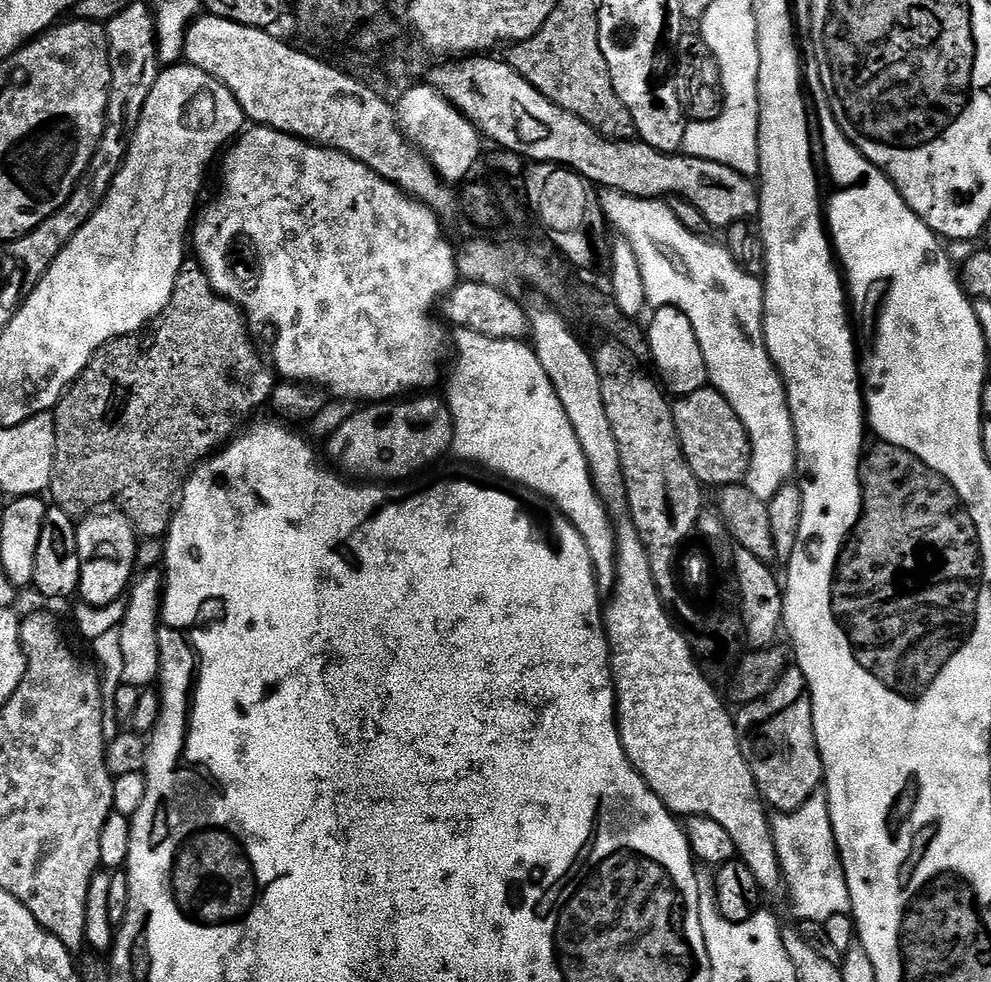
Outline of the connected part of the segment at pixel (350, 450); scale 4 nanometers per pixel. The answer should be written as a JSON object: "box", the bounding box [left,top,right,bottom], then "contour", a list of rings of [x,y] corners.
{"box":[327,394,452,482],"contour":[[[412,394],[407,398],[397,398],[391,402],[372,402],[361,410],[353,411],[352,417],[338,430],[327,437],[328,456],[331,463],[345,477],[355,478],[360,482],[404,482],[407,476],[423,470],[432,464],[443,452],[452,447],[452,415],[447,403],[436,394]]]}

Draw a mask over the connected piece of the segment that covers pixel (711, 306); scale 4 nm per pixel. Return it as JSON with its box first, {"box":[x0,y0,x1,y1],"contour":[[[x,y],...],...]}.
{"box":[598,191,796,501],"contour":[[[601,191],[598,207],[607,223],[617,228],[619,235],[628,241],[638,258],[642,270],[642,282],[646,282],[646,298],[653,309],[676,307],[689,318],[694,334],[702,348],[708,371],[707,383],[721,392],[734,406],[734,414],[742,418],[752,443],[752,461],[746,477],[750,494],[768,501],[778,494],[783,484],[793,479],[796,470],[796,435],[792,415],[788,409],[788,392],[784,389],[784,377],[770,358],[764,345],[764,285],[757,277],[743,272],[732,261],[723,243],[711,244],[711,239],[694,234],[674,218],[667,203],[660,200],[639,200],[623,196],[621,192]]]}

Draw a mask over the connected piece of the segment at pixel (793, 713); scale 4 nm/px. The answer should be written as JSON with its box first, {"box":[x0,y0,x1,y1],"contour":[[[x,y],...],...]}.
{"box":[738,688,824,813],"contour":[[[800,688],[800,696],[796,696],[788,708],[772,712],[772,716],[768,716],[768,720],[760,720],[760,724],[748,724],[748,730],[754,732],[752,736],[738,736],[739,748],[765,803],[777,813],[800,808],[821,787],[824,776],[824,763],[814,734],[809,688]]]}

